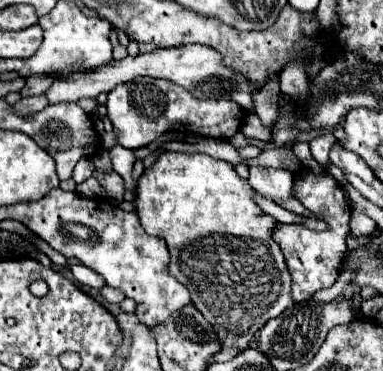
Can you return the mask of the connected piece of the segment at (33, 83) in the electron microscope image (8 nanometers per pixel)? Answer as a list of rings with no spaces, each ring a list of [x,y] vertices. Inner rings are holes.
[[[32,75],[26,79],[24,89],[20,91],[22,97],[32,97],[32,95],[42,95],[44,89],[48,89],[48,85],[52,85],[54,77],[44,77],[44,75]]]

